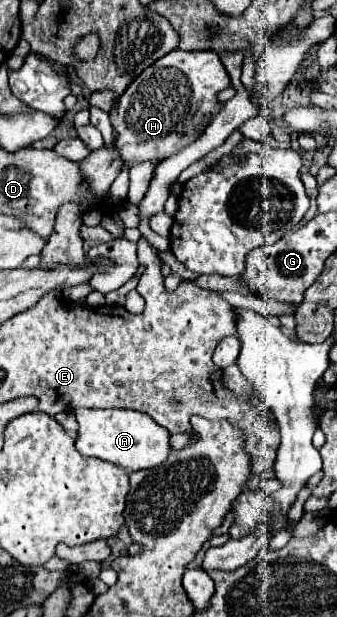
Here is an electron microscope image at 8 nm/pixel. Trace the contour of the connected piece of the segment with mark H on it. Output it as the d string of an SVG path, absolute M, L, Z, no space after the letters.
M174 50L156 60L130 84L130 88L122 94L118 108L110 112L124 162L134 166L152 158L164 160L182 150L186 144L192 144L198 138L196 130L202 116L216 114L216 110L222 108L216 94L228 86L230 76L214 50Z

